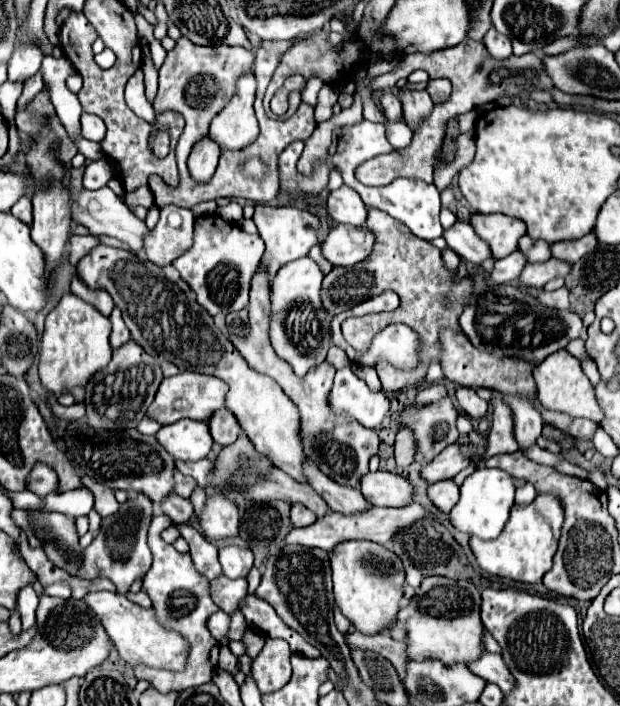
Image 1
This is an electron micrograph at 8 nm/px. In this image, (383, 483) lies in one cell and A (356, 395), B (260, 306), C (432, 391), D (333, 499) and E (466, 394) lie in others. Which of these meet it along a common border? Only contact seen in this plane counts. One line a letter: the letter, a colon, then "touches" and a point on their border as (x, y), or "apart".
A: apart
B: touches (361, 478)
C: apart
D: touches (364, 497)
E: apart

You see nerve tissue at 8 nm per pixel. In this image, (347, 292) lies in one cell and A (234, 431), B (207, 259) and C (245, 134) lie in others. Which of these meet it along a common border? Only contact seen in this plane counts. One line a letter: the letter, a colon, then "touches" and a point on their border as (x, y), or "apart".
A: apart
B: apart
C: apart

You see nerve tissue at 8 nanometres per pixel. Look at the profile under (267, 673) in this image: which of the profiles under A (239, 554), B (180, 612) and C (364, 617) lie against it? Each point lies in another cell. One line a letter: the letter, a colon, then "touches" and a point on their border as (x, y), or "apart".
A: apart
B: apart
C: apart

